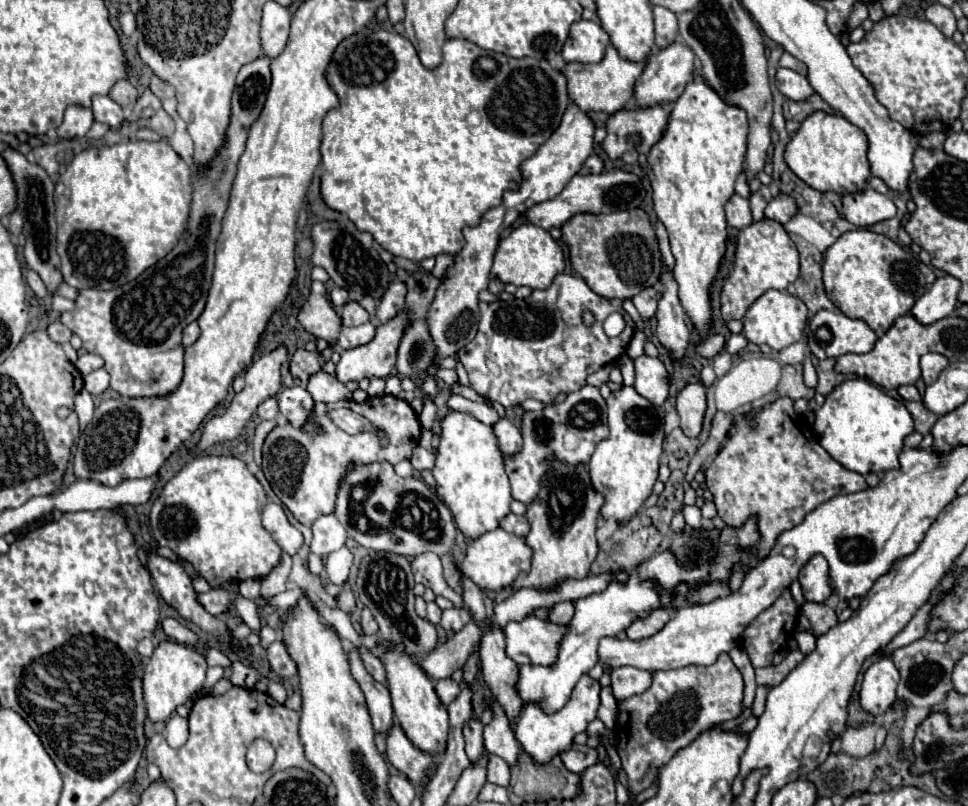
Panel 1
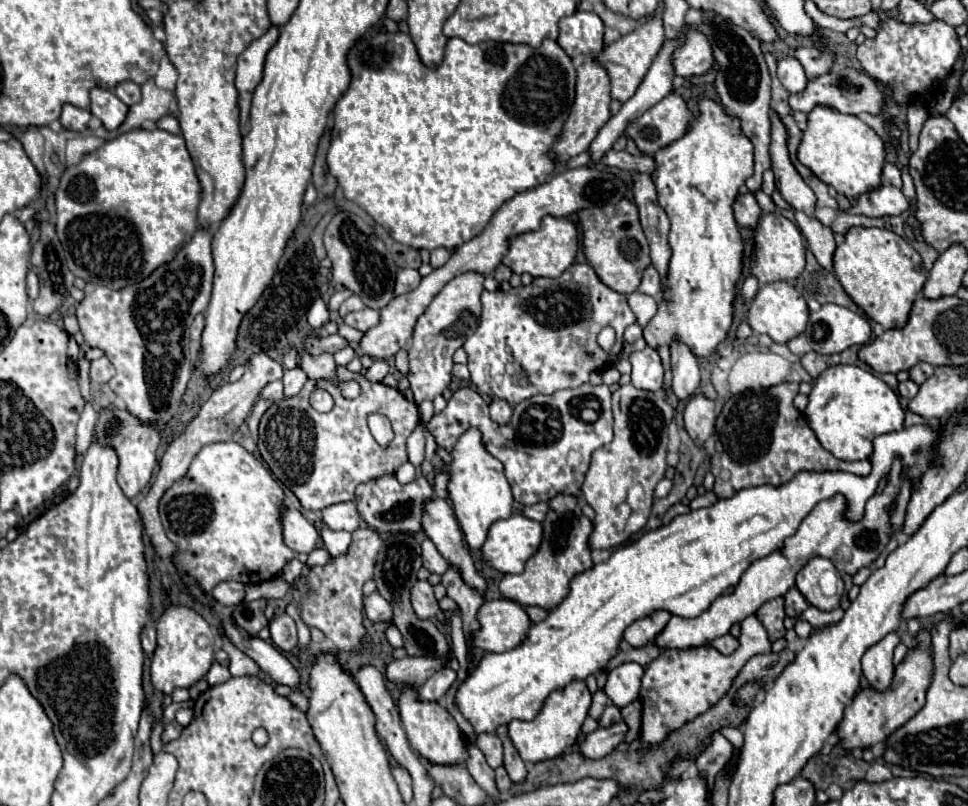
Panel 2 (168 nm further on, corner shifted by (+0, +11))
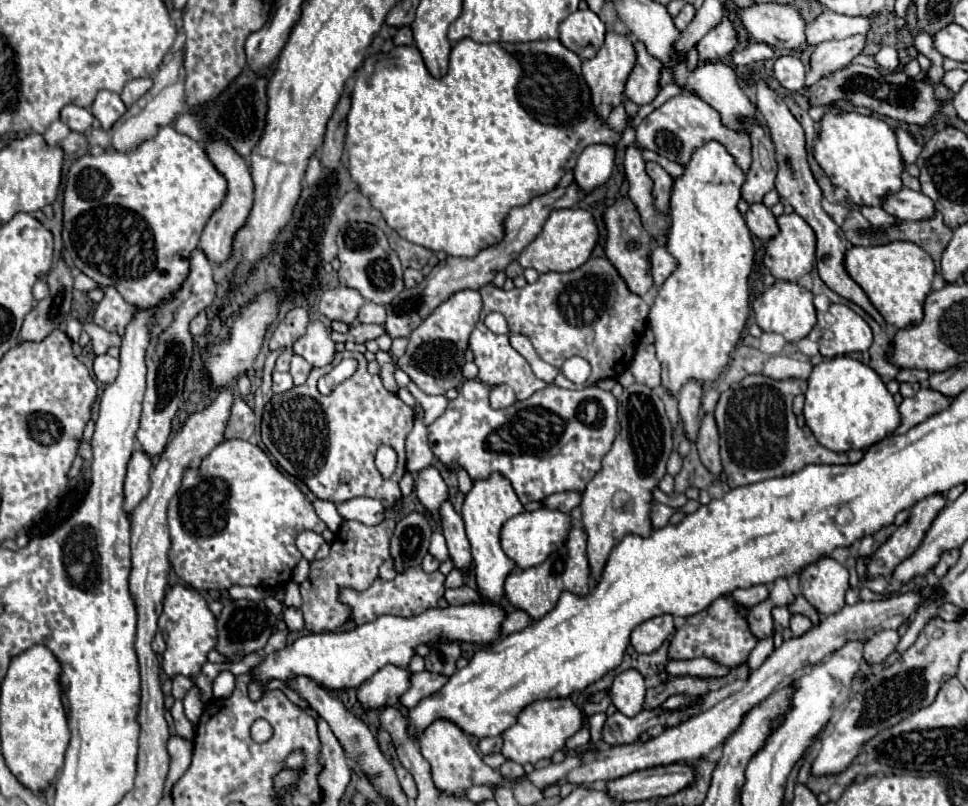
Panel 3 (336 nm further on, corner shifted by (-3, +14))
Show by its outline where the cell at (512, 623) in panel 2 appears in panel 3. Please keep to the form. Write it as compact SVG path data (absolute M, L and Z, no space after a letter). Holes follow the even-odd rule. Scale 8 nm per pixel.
M481 602L481 604L463 604L463 606L447 606L447 608L433 608L415 618L397 618L397 616L383 616L375 622L361 624L355 630L347 632L321 632L321 634L305 634L297 638L291 646L269 654L257 668L253 668L255 682L249 686L251 698L261 698L259 684L269 678L287 680L293 676L311 676L315 682L327 688L357 688L365 680L369 680L379 668L385 664L407 666L411 656L415 654L413 648L417 644L435 642L439 638L451 642L471 642L477 646L485 646L501 636L501 624L507 618L507 612L495 602Z

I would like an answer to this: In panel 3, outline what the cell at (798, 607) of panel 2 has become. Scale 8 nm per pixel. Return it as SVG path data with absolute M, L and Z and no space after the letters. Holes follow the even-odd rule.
M799 594L799 596L795 596L795 600L789 604L789 612L791 614L803 614L803 616L807 616L813 624L819 624L819 612Z

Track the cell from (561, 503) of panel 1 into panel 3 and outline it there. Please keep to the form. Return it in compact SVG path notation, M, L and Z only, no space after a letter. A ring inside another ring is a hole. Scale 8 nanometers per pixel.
M571 528L567 538L565 538L565 544L557 552L549 554L545 562L541 562L539 566L527 568L527 570L517 568L507 576L507 580L505 580L507 600L515 608L529 612L533 620L539 620L557 604L561 592L569 590L569 592L575 592L579 596L589 594L589 590L591 590L591 578L589 578L591 568L589 568L589 562L587 562L585 544L587 544L585 530L583 528Z

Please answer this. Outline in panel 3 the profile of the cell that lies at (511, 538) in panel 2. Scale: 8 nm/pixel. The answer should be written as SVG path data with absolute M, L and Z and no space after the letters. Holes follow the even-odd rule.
M539 508L535 512L521 512L503 524L501 548L515 562L517 568L525 570L541 564L551 554L551 550L557 550L565 542L569 528L571 528L571 518L567 514L559 514L557 510Z

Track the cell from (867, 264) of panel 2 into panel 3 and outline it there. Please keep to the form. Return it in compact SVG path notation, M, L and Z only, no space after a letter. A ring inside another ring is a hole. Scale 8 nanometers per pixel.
M903 240L879 246L853 246L845 254L845 270L863 288L887 324L909 328L923 320L923 300L931 292L935 264L921 246Z

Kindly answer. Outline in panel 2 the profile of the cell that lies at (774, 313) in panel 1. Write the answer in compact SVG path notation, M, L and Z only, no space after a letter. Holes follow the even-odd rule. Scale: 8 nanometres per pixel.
M774 281L768 285L762 285L758 295L754 297L750 311L748 311L748 323L754 329L756 335L768 335L776 343L788 343L792 337L802 335L806 331L808 323L808 307L804 297L786 281Z

